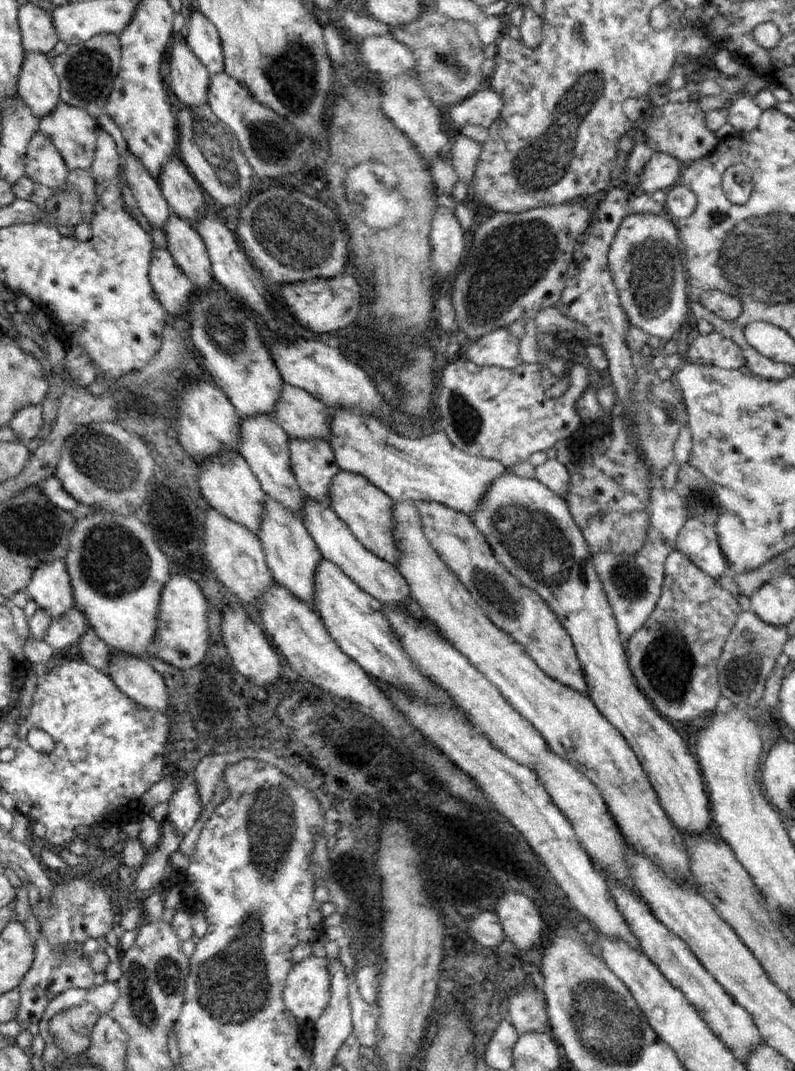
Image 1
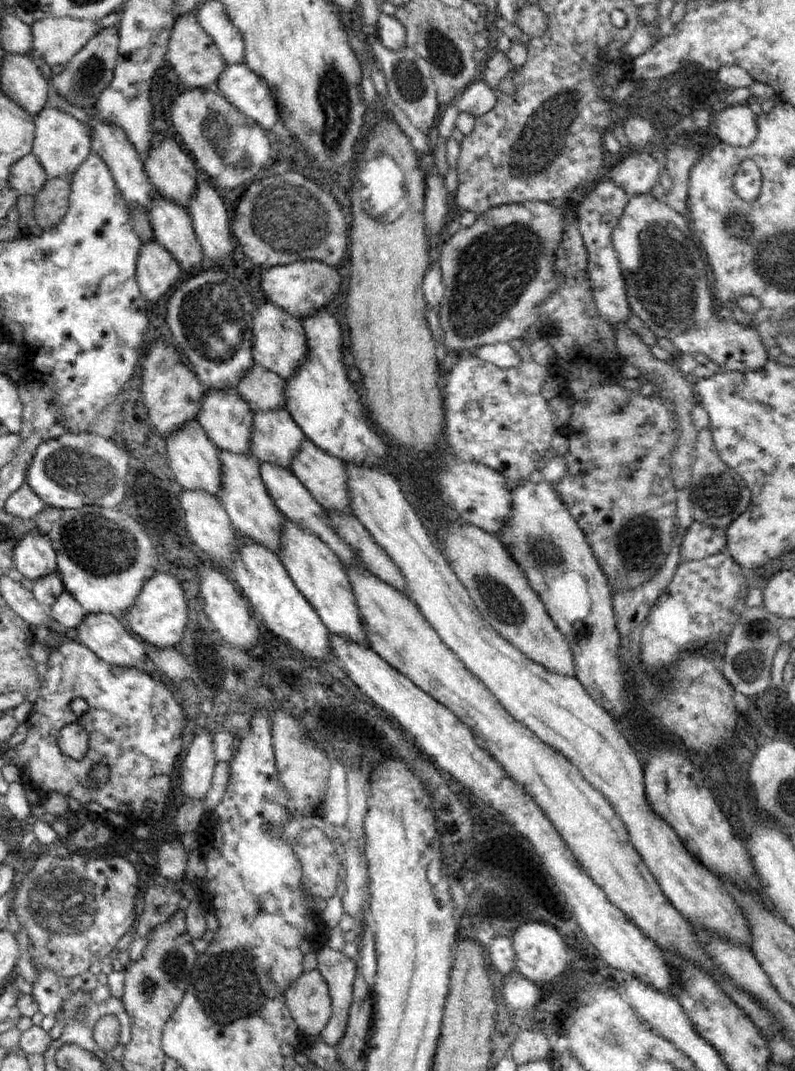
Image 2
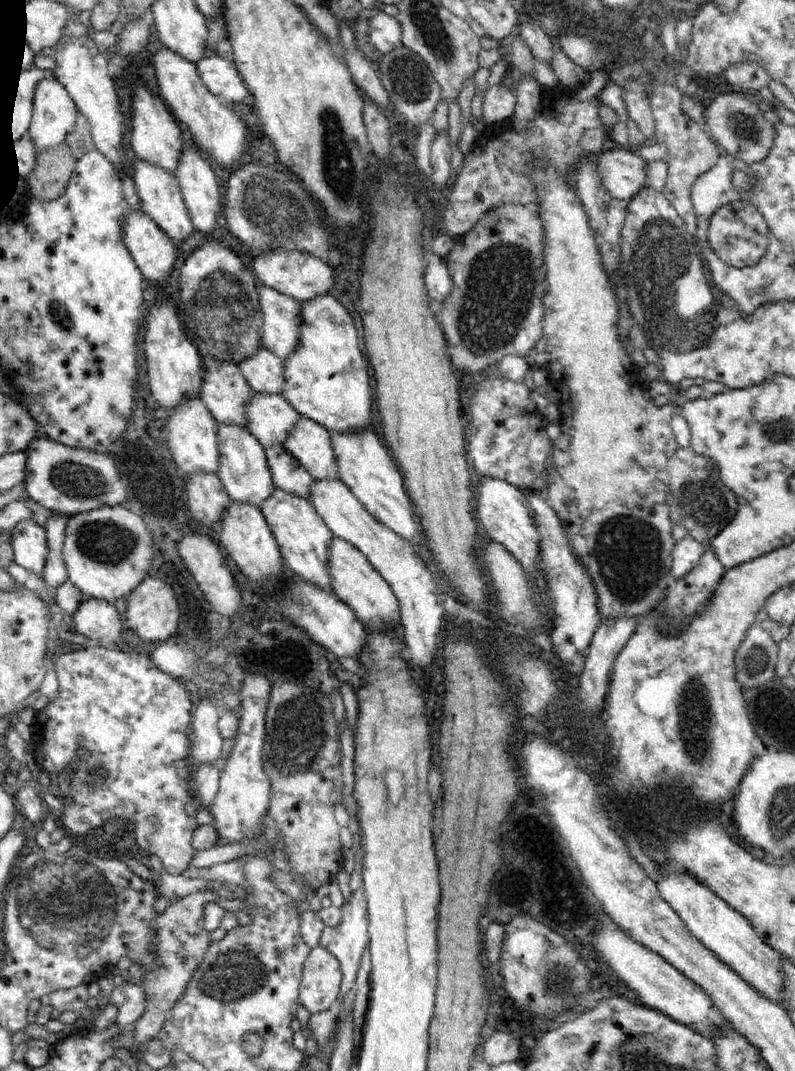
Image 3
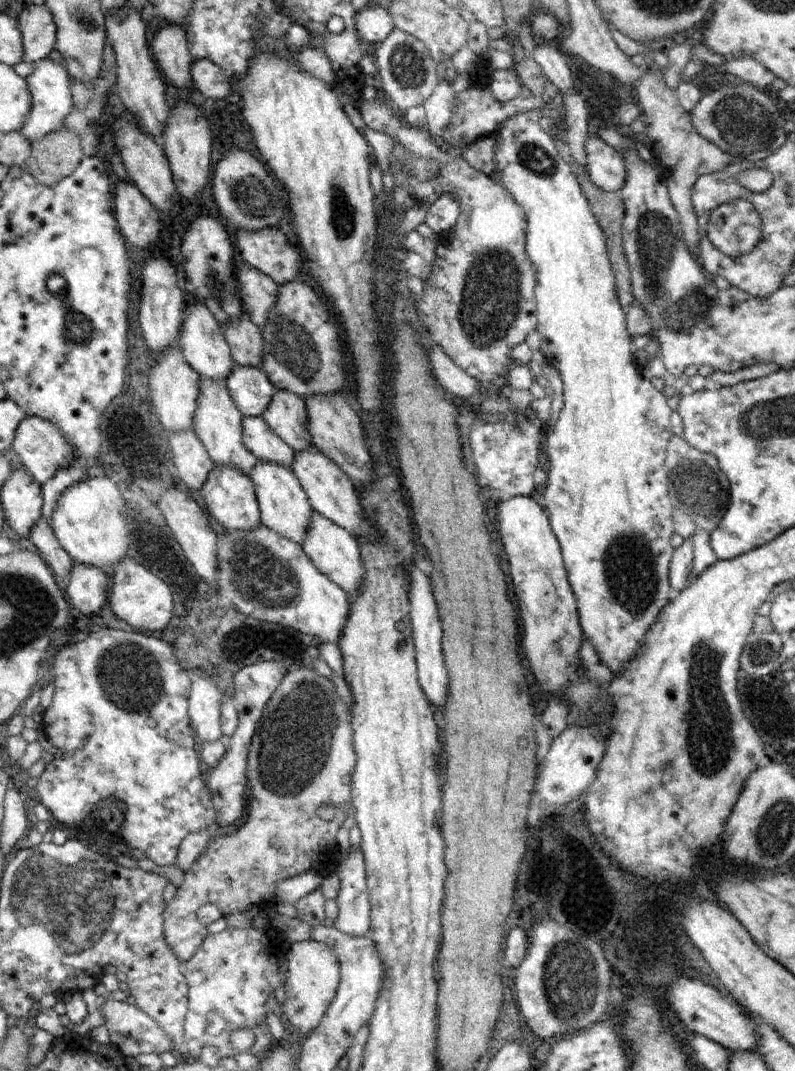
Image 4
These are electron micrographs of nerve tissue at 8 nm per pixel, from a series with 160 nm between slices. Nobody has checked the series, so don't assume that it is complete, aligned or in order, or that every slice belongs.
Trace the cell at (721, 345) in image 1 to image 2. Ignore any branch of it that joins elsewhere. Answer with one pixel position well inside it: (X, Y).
(669, 293)

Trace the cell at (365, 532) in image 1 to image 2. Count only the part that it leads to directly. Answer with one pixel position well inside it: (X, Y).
(323, 476)

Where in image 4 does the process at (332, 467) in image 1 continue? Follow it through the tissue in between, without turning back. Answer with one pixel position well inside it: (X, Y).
(251, 389)

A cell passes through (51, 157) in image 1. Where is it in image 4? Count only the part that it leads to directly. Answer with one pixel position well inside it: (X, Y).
(11, 149)

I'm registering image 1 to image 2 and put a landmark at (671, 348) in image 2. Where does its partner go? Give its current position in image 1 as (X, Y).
(652, 345)

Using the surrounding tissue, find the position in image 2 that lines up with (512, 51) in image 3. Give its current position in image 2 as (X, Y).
(502, 38)

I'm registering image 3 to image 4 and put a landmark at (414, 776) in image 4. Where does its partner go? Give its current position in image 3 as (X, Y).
(410, 768)

